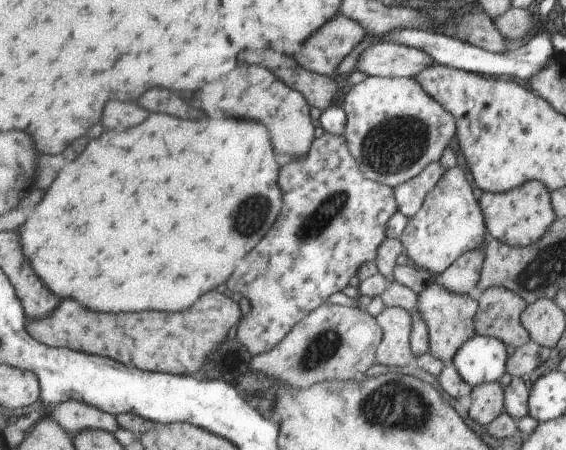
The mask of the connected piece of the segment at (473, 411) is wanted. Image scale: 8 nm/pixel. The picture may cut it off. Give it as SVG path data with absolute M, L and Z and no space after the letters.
M497 381L484 382L475 385L467 396L467 416L485 426L496 416L503 412L504 404L501 404L501 386Z

